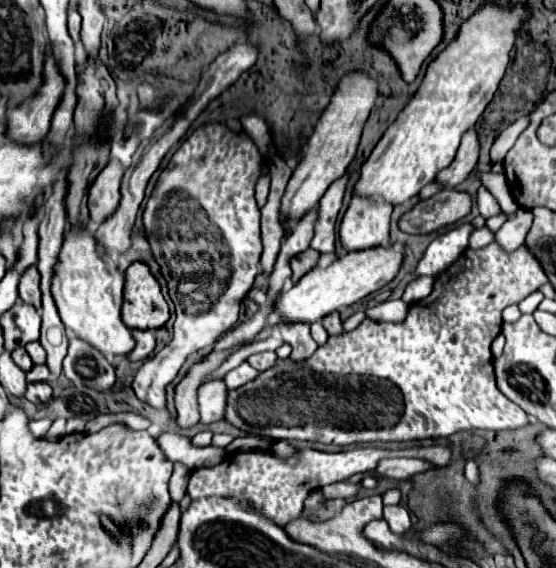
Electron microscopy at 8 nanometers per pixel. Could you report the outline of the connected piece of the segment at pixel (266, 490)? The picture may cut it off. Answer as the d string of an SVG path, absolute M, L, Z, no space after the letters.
M431 446L431 448L413 448L413 450L379 450L379 448L357 448L345 450L337 454L325 454L319 450L303 450L299 458L283 460L273 454L265 452L233 452L227 458L211 468L197 468L189 478L187 492L191 498L205 498L205 496L235 496L245 498L253 506L257 506L267 518L271 518L277 526L285 526L289 520L299 518L303 512L303 502L311 490L323 488L327 484L349 480L351 476L367 474L369 470L377 468L381 458L421 458L437 466L445 466L451 462L451 452L447 446Z

